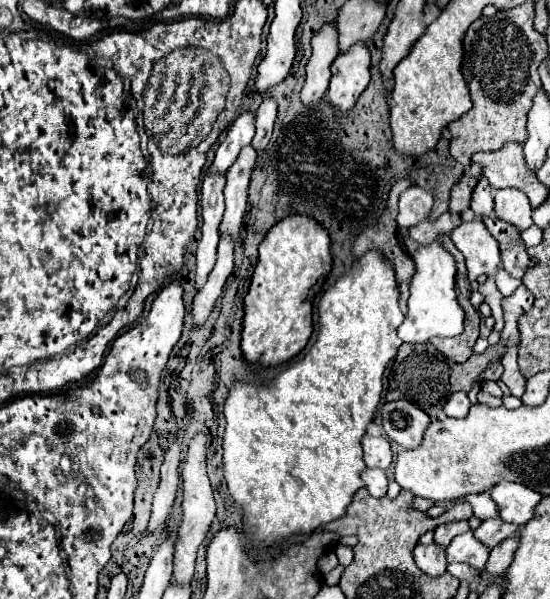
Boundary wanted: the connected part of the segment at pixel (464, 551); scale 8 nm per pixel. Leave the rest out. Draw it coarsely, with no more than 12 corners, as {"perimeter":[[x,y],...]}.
{"perimeter":[[470,531],[452,539],[446,561],[484,571],[490,549]]}

